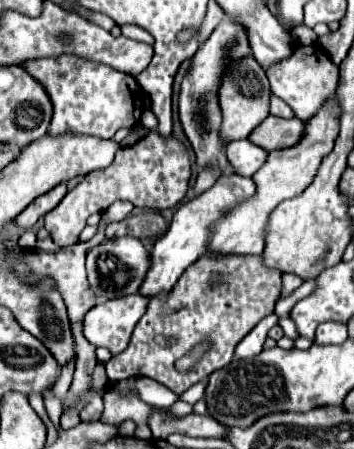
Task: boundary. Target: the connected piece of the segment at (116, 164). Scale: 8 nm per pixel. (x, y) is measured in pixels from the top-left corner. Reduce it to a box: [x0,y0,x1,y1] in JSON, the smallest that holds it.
[45,132,191,246]

